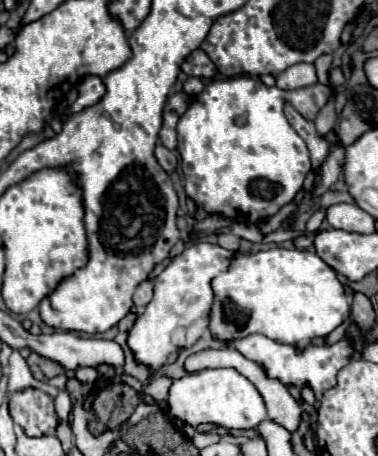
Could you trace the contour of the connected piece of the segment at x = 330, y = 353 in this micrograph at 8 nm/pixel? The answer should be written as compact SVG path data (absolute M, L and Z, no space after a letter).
M249 335L245 339L237 339L231 343L231 347L235 347L241 355L245 355L247 359L255 361L257 365L261 365L267 373L267 377L271 379L277 379L281 381L283 385L287 387L297 387L297 389L303 389L303 387L311 387L315 391L315 395L321 395L323 391L335 387L335 379L337 379L337 373L347 365L351 363L351 357L355 353L355 343L347 337L343 337L341 341L333 343L333 345L327 345L327 343L319 343L319 345L287 345L287 343L279 343L279 341L273 341L265 335Z

